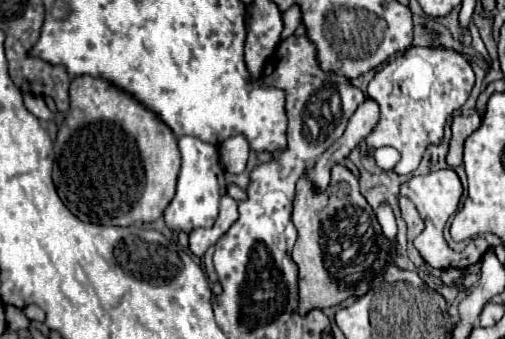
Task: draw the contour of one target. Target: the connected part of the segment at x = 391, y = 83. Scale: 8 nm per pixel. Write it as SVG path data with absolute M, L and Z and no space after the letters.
M409 47L403 55L385 65L385 73L381 69L369 83L367 95L383 105L377 127L365 139L369 153L383 145L391 145L401 153L397 173L407 175L415 171L425 149L441 141L445 119L467 101L473 83L473 69L457 51Z

